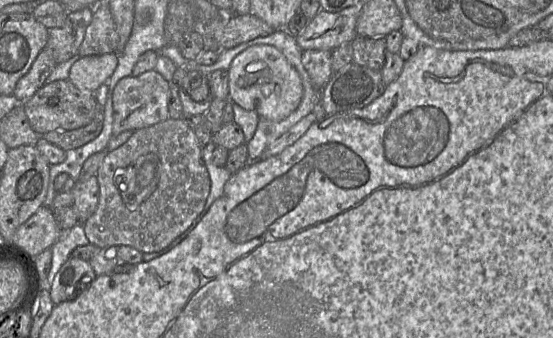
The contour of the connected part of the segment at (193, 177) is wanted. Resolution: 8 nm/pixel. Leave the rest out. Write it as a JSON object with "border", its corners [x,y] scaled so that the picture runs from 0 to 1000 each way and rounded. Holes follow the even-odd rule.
{"border":[[[304,349],[275,373],[244,385],[219,432],[193,450],[174,512],[179,547],[179,595],[172,627],[150,660],[163,722],[177,734],[208,725],[237,728],[257,749],[282,746],[304,728],[331,689],[365,624],[380,568],[380,524],[365,470],[365,435],[360,429],[349,382],[329,352]],[[264,456],[282,456],[291,476],[291,512],[278,568],[244,621],[233,621],[210,553],[212,518],[222,515],[241,476]]]}

